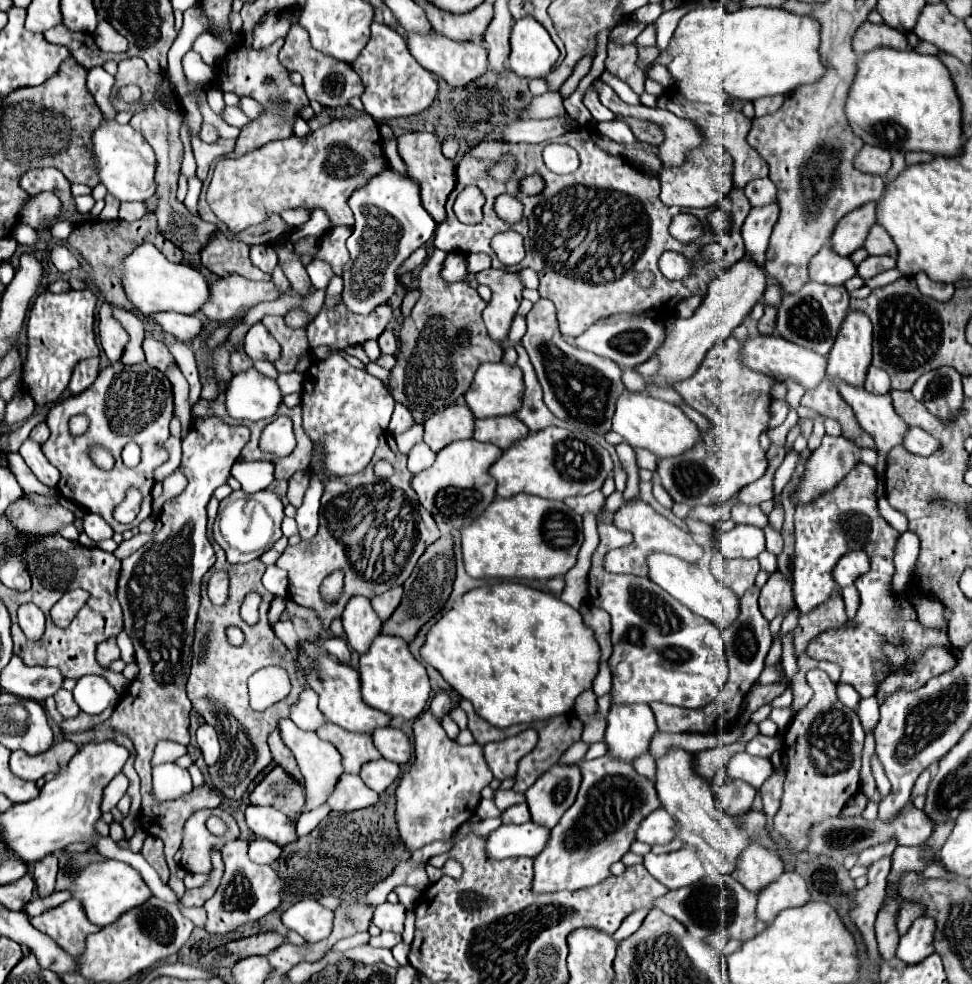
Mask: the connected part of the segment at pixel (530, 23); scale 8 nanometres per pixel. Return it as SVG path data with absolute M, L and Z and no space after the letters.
M519 19L511 31L509 67L519 77L543 77L559 59L559 49L537 19Z

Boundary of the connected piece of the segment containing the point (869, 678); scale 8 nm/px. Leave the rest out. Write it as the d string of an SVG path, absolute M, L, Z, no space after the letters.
M861 463L833 491L825 493L823 497L819 497L809 507L797 507L797 511L795 511L795 539L797 539L797 543L795 543L795 559L793 559L793 581L795 581L793 597L795 597L795 605L801 613L813 611L819 603L827 601L833 591L841 591L841 587L833 581L831 571L843 555L847 555L849 551L865 551L867 557L869 557L869 563L871 563L869 571L855 579L855 587L861 593L861 607L857 611L857 617L853 619L855 627L841 629L841 631L835 631L835 633L817 635L807 647L809 657L813 657L817 661L837 663L843 669L839 683L855 687L855 691L861 697L873 697L875 695L875 685L873 685L875 677L873 677L873 667L871 667L873 657L883 657L883 659L889 661L889 667L899 667L905 661L913 661L923 649L927 649L931 645L949 649L949 641L943 633L933 631L933 629L925 629L917 619L915 621L899 621L897 619L899 605L891 595L891 575L893 575L893 547L895 547L899 533L879 515L875 491L877 491L875 469Z

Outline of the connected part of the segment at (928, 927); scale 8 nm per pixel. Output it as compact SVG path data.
M919 917L917 921L913 921L909 931L899 939L895 951L897 959L915 965L929 957L933 953L933 927L933 919L929 917Z

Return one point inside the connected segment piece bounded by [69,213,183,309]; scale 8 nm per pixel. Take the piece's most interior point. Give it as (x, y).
(102, 245)

